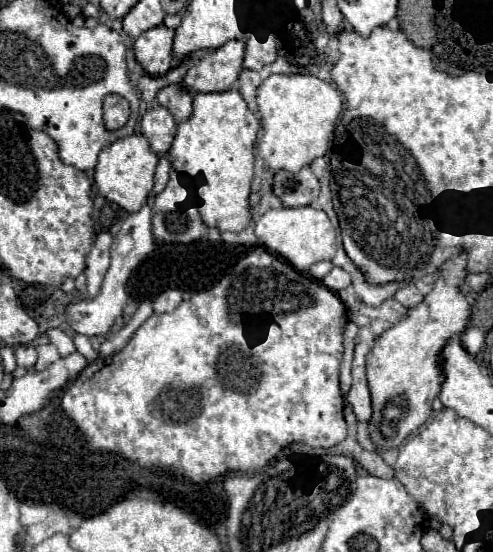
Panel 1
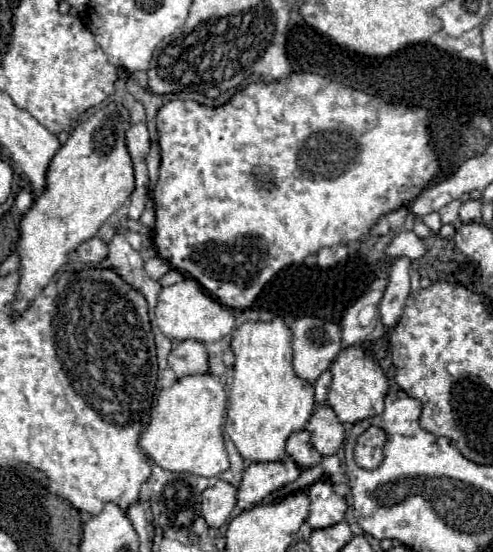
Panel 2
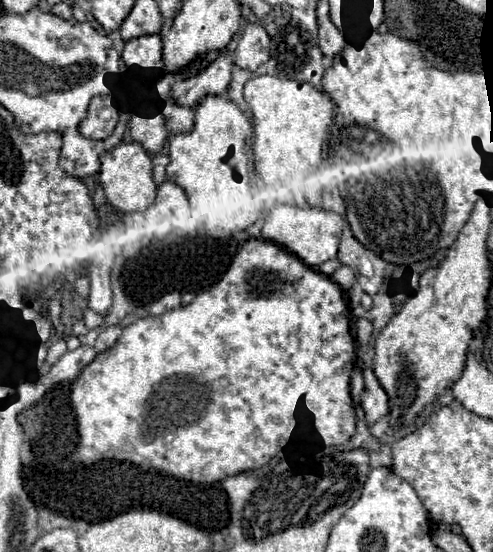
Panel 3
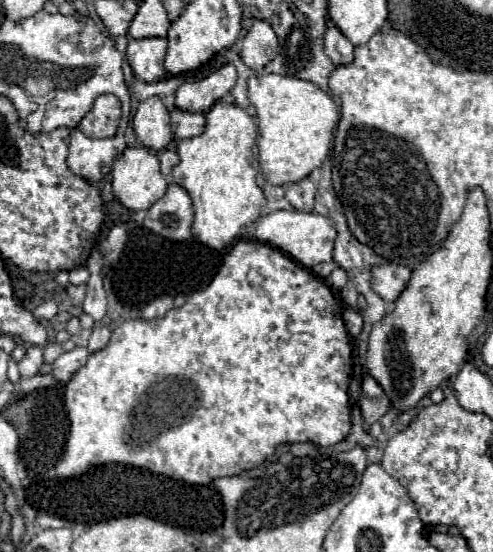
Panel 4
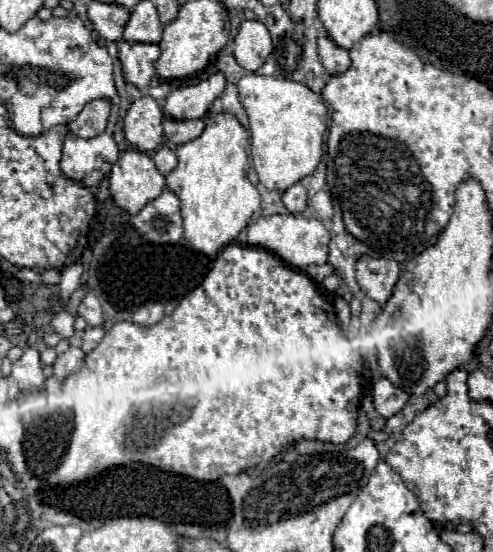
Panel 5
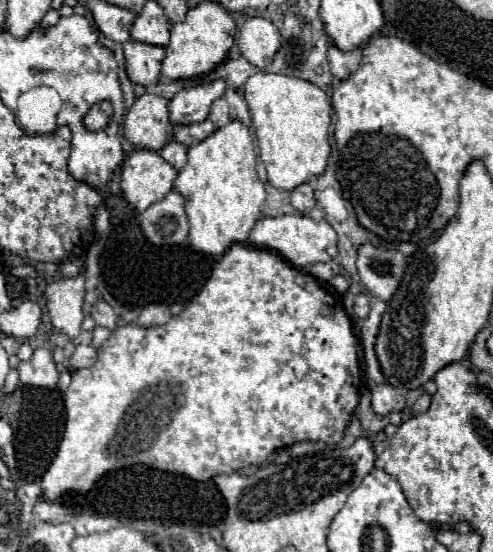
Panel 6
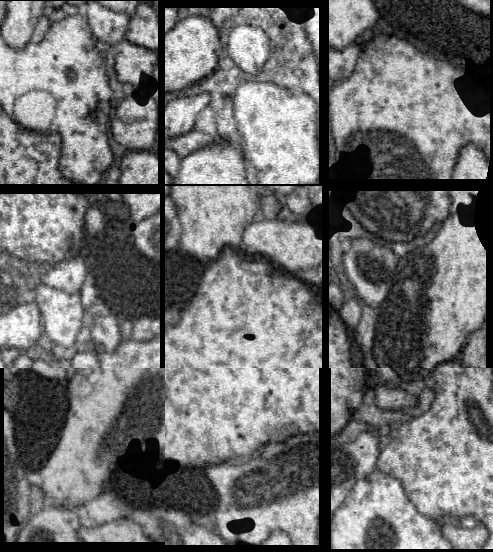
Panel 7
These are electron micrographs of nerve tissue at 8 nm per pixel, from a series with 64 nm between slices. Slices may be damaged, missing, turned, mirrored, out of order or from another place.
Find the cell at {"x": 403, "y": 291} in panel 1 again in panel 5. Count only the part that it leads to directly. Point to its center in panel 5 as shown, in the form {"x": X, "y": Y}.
{"x": 377, "y": 277}

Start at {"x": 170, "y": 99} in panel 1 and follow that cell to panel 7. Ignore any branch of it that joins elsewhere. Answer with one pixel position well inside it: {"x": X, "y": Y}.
{"x": 184, "y": 145}

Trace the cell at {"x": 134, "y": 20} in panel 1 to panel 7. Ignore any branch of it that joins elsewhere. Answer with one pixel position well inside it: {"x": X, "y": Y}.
{"x": 144, "y": 30}

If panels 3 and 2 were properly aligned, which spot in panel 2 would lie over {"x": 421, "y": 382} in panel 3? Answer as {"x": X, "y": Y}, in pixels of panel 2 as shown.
{"x": 86, "y": 157}

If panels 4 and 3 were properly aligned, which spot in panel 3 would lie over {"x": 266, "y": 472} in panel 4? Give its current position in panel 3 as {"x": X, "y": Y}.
{"x": 272, "y": 471}

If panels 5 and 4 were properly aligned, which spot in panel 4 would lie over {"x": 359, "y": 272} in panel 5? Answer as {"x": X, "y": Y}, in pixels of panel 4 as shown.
{"x": 366, "y": 270}

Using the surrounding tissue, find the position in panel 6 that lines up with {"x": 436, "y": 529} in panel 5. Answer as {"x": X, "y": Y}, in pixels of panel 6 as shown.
{"x": 429, "y": 531}

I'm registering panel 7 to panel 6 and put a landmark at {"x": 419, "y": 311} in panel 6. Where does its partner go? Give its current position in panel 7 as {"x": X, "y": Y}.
{"x": 412, "y": 317}

